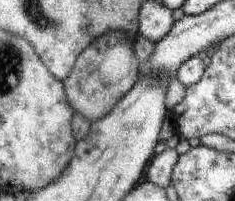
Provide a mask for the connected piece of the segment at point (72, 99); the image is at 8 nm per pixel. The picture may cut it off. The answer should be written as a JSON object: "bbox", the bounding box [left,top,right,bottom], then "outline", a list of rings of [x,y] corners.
{"bbox":[62,30,139,122],"outline":[[[122,30],[101,35],[94,40],[77,57],[71,72],[62,80],[64,91],[74,112],[80,112],[90,122],[103,118],[118,103],[118,100],[125,96],[139,79],[139,64],[135,53],[132,51],[133,39],[129,39]]]}

